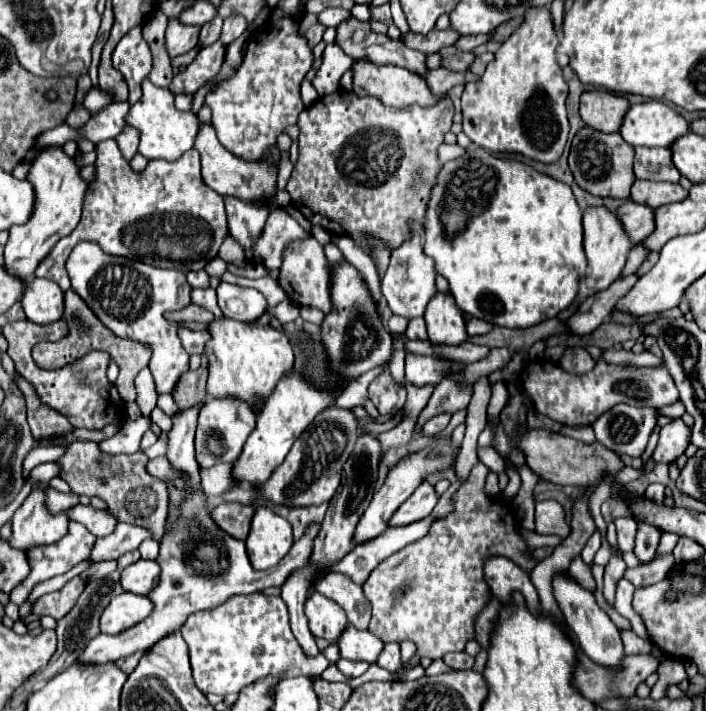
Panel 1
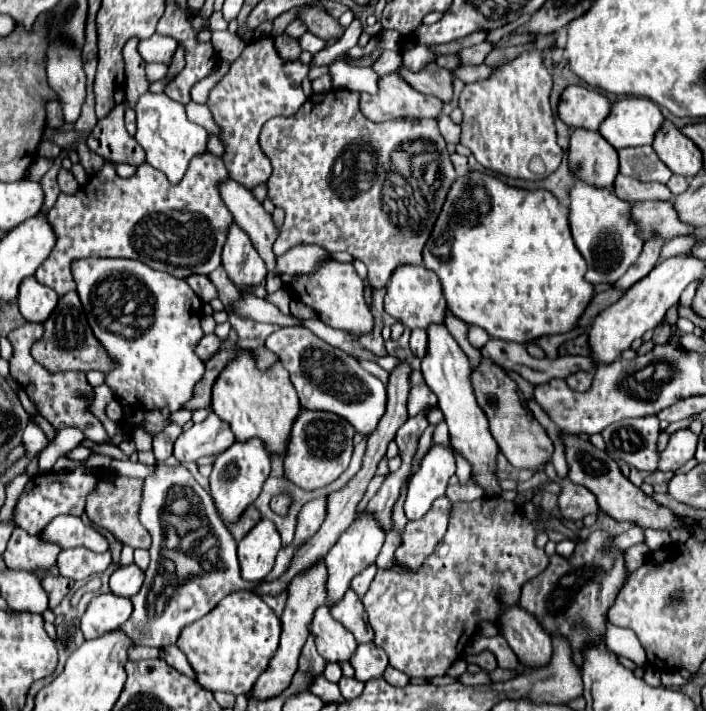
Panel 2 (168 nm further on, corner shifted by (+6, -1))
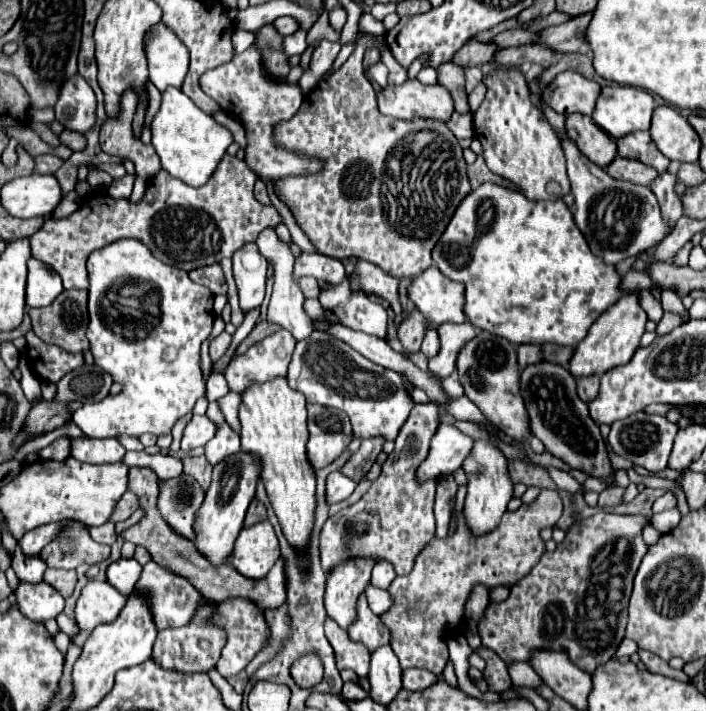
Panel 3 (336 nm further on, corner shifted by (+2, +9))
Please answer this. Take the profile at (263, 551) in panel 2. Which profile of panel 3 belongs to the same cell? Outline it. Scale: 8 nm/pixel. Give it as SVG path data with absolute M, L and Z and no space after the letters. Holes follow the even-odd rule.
M263 520L241 530L235 540L231 564L239 574L259 580L271 570L279 556L281 552L275 530L269 520Z

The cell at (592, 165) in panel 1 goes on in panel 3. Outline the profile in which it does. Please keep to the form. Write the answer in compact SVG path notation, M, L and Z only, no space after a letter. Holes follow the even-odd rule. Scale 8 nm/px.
M571 114L567 116L567 134L571 140L575 140L577 148L597 166L607 168L615 156L617 156L617 142L615 138L607 136L591 116L583 114Z

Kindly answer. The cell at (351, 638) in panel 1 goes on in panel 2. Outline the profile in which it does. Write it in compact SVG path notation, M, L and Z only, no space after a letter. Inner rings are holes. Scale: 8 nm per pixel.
M359 644L355 656L351 658L351 666L355 668L355 678L359 682L369 682L371 678L381 678L389 660L387 654L375 644Z

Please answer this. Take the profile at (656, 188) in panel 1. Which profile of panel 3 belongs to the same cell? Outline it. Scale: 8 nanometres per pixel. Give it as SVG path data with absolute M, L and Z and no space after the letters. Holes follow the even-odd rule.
M617 156L609 168L607 174L617 178L617 180L627 180L631 184L641 184L641 186L651 186L653 180L659 176L659 172L655 172L655 168L639 164L637 160L627 160Z

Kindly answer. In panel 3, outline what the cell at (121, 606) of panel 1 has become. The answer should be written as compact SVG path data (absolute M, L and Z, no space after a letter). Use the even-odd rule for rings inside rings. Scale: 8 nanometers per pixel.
M93 580L89 582L77 600L75 618L79 626L79 634L75 636L75 644L82 648L95 626L113 622L123 606L127 604L127 596L115 590L109 582Z

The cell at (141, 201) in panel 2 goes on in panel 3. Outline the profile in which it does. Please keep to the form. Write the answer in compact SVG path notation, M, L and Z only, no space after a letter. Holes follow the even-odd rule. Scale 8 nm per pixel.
M229 154L221 158L213 176L201 188L187 186L161 168L149 180L139 202L113 198L107 190L99 190L89 194L71 216L45 220L41 230L31 236L31 252L61 276L65 288L87 288L87 256L121 238L143 242L155 258L185 272L217 264L221 258L231 258L243 244L255 242L263 228L275 228L281 222L279 212L271 204L265 206L253 196L255 180L257 176L249 172L247 164Z

